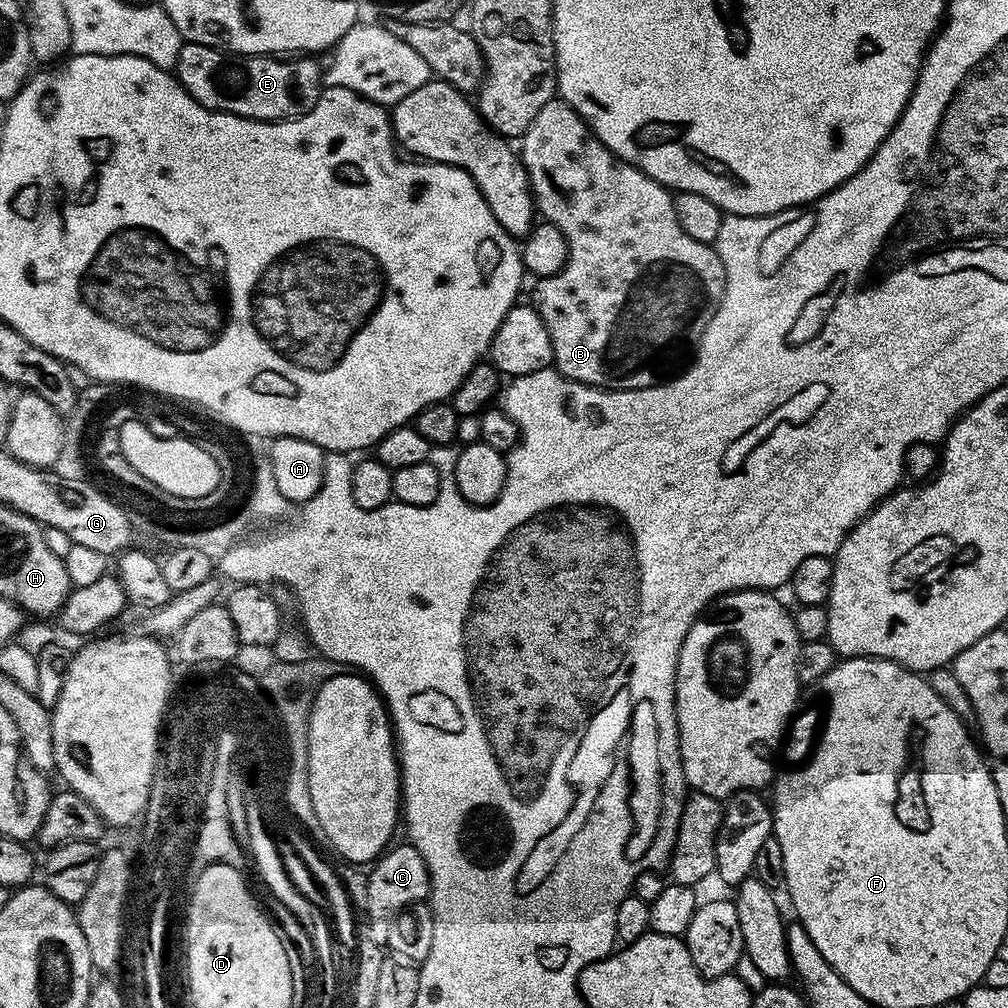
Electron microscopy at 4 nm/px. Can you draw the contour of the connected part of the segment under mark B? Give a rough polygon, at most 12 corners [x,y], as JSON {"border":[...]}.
{"border":[[563,99],[519,141],[568,243],[565,380],[651,388],[724,296],[673,193]]}

